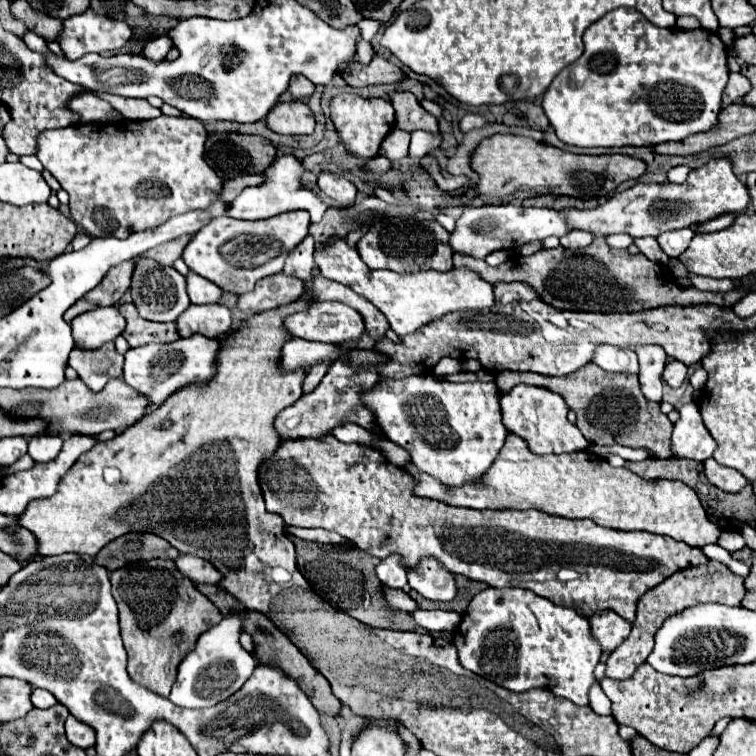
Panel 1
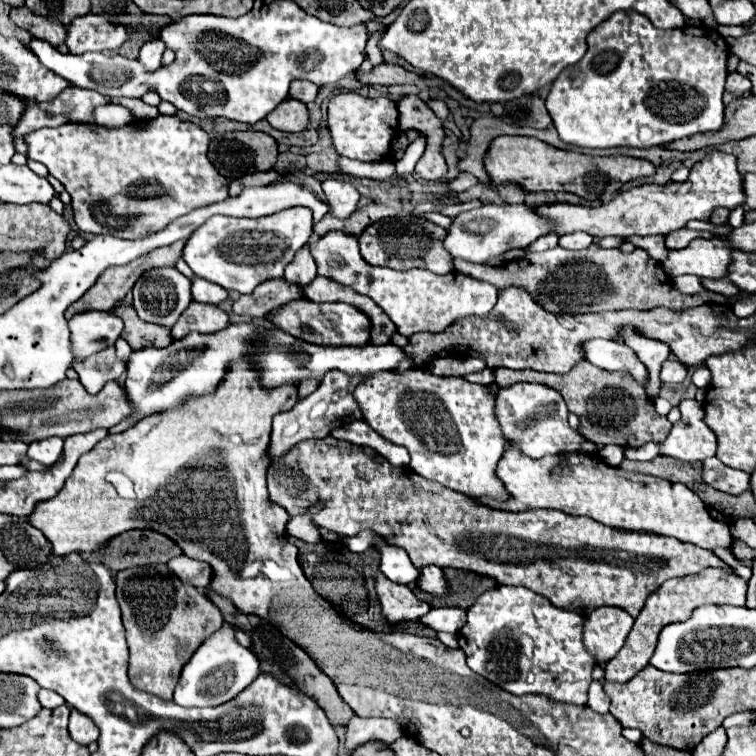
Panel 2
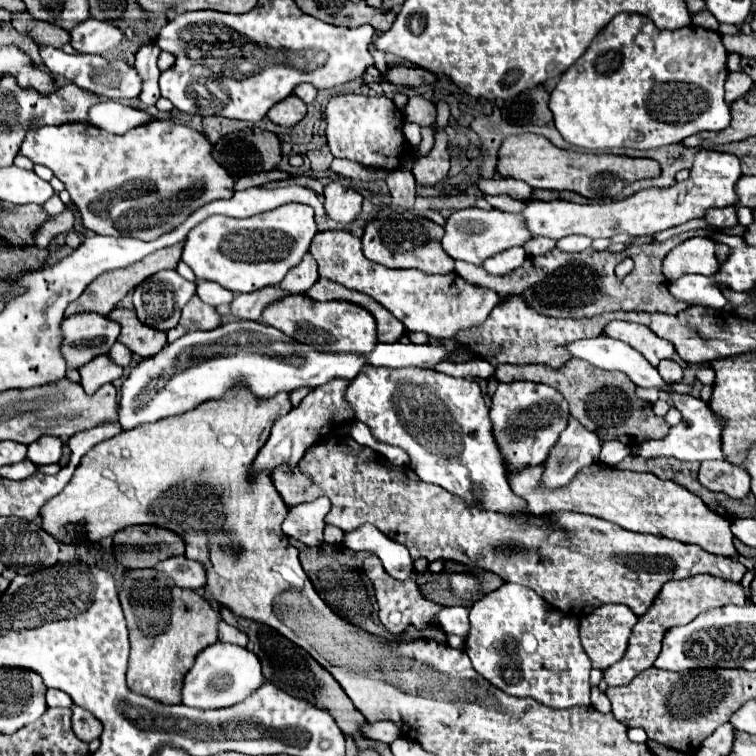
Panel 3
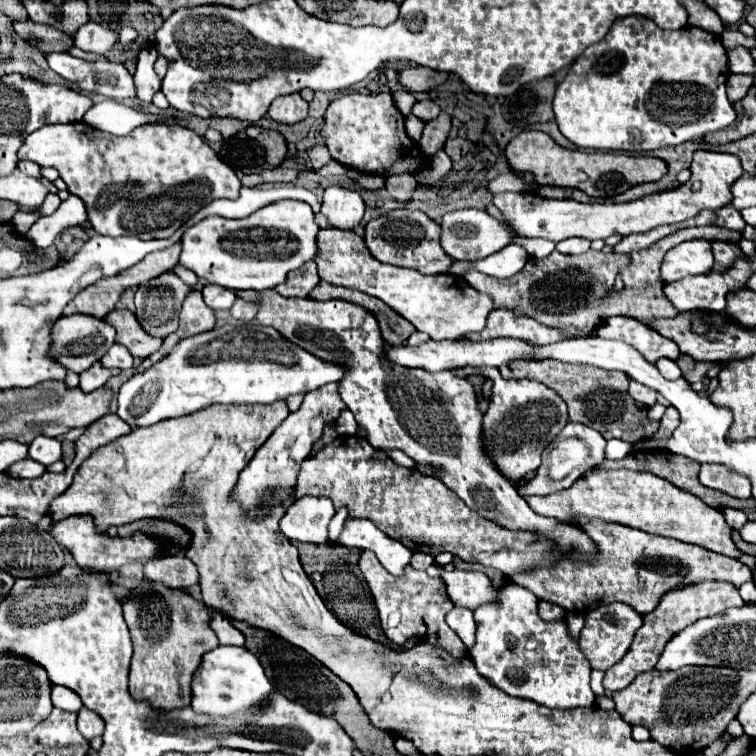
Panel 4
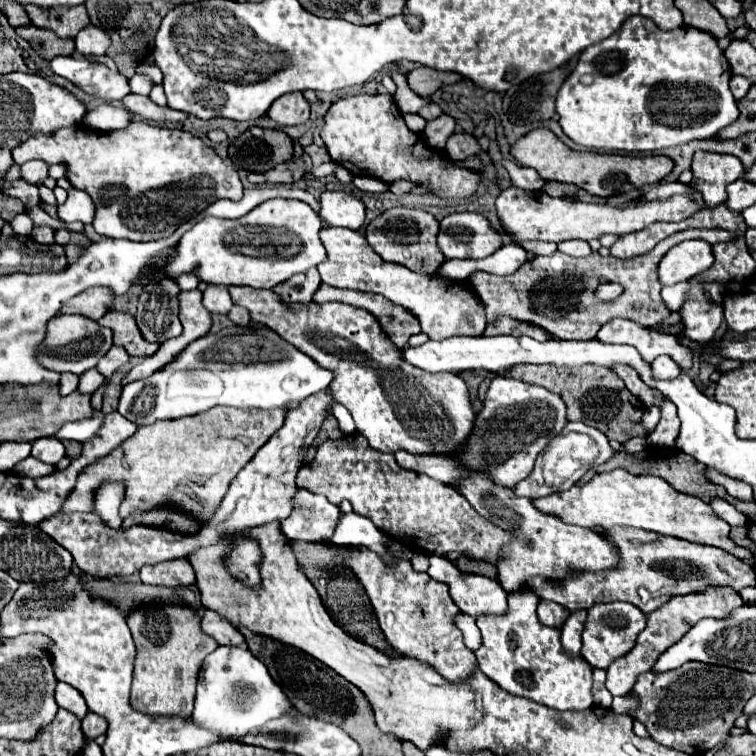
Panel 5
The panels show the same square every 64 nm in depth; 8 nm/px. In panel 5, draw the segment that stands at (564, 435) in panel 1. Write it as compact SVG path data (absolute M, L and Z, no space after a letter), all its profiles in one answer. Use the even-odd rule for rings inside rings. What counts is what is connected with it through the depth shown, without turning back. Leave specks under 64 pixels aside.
M496 376L486 392L484 408L480 410L472 436L460 456L414 456L410 452L396 452L394 458L400 468L428 474L444 484L456 482L460 476L466 476L472 468L488 474L496 484L514 488L516 482L524 480L538 458L538 454L546 448L546 444L564 428L566 420L566 404L564 400L536 384L526 384L520 380Z

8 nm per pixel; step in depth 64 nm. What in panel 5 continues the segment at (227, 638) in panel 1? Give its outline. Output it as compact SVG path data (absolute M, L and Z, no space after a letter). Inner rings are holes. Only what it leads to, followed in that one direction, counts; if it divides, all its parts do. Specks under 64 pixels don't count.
M218 646L204 658L198 674L194 720L222 736L242 736L252 728L262 728L264 722L288 714L294 706L282 688L270 678L266 666L256 660L244 646Z

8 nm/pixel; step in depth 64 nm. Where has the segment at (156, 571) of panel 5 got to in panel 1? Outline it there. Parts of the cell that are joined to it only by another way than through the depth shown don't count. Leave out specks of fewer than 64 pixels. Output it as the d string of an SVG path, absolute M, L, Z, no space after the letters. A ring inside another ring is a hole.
M190 554L180 556L180 558L176 560L176 566L178 566L178 570L180 570L186 578L190 578L192 582L218 584L220 578L222 578L222 574L220 574L208 560L204 560L204 558L200 560L198 556L190 556Z

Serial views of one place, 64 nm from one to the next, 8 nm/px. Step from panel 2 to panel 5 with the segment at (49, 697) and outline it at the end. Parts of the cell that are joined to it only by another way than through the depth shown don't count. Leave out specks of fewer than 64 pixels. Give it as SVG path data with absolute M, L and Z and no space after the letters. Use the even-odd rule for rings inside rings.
M58 682L54 696L56 696L56 704L58 704L60 708L64 708L64 710L76 714L78 718L84 718L84 716L86 716L88 706L86 706L82 694L76 692L76 688L68 686L66 682Z

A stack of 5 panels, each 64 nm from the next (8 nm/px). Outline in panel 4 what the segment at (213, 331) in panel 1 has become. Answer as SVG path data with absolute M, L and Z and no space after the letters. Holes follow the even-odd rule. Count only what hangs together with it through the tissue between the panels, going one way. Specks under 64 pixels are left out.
M190 292L188 298L182 304L182 310L179 314L179 328L176 330L176 334L170 334L168 338L165 338L162 348L156 354L152 354L148 360L144 360L138 368L138 372L148 370L148 366L152 362L158 362L160 358L164 358L172 350L172 346L178 344L180 340L187 338L190 334L208 332L208 330L214 328L214 324L216 324L214 310L204 304L200 292Z

